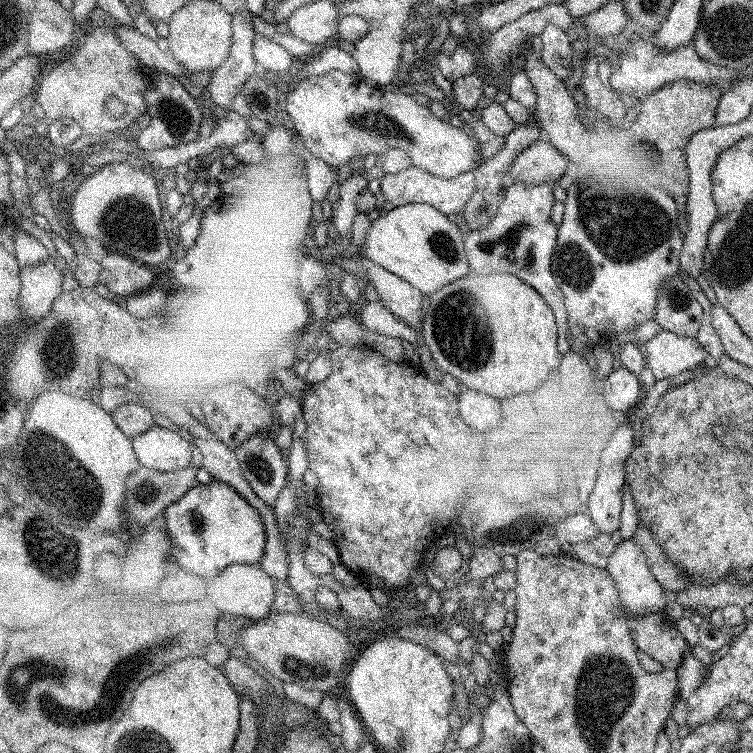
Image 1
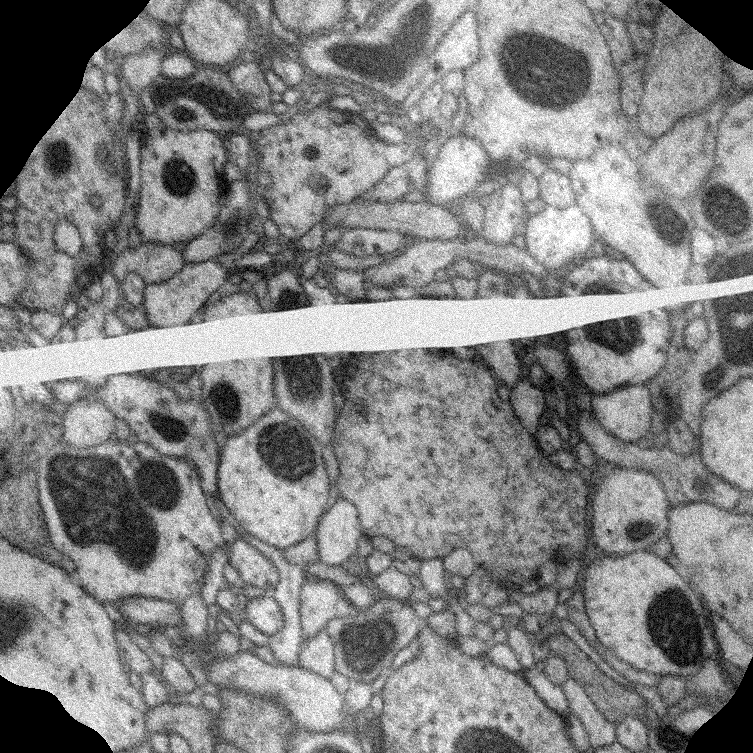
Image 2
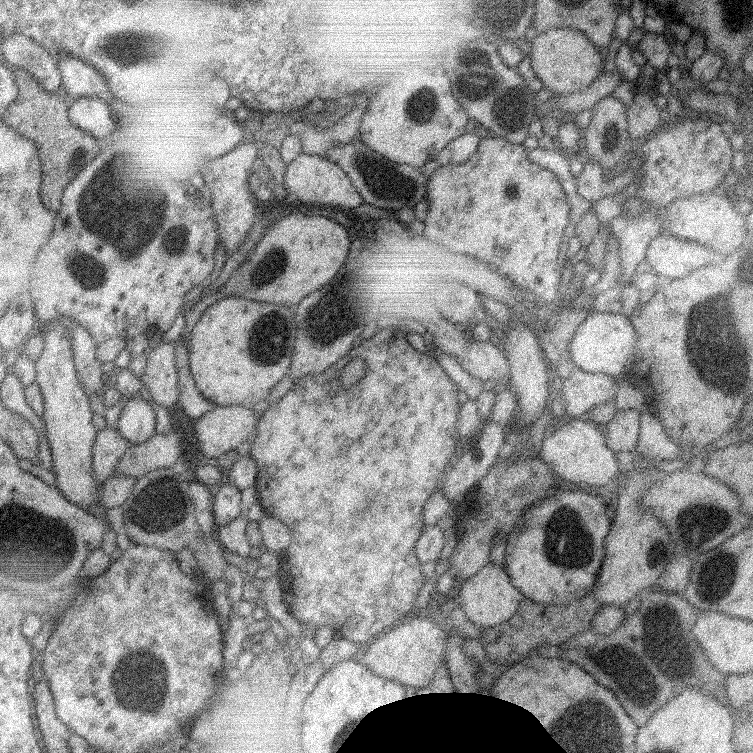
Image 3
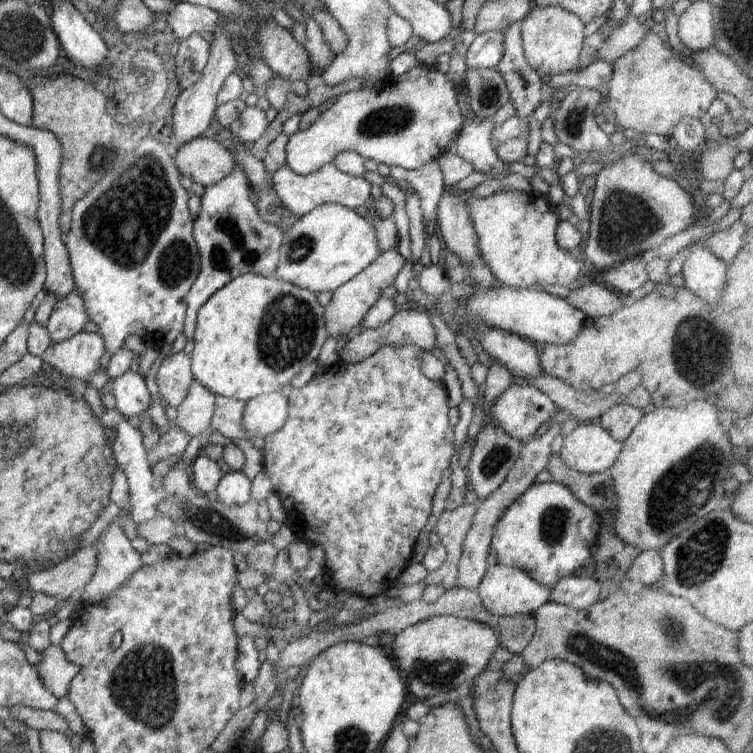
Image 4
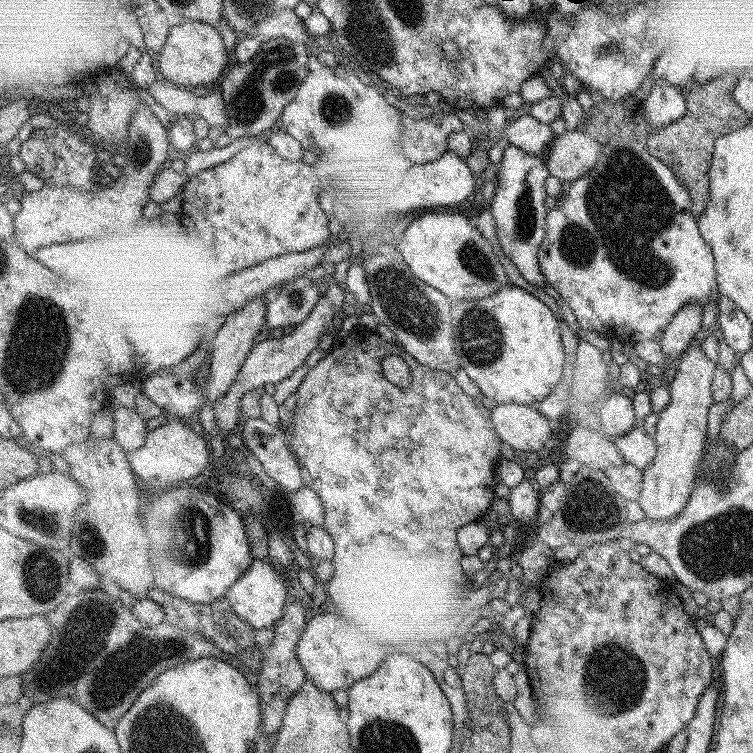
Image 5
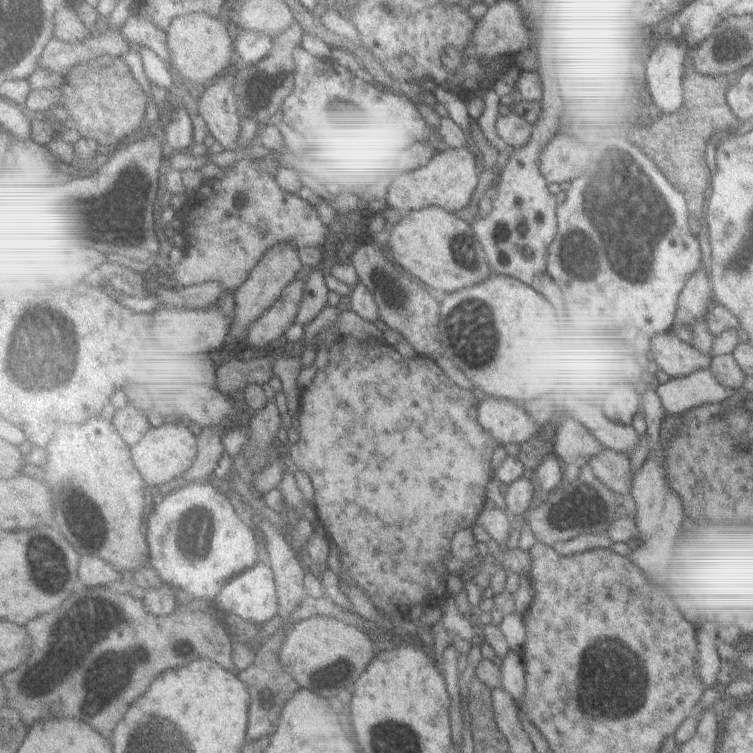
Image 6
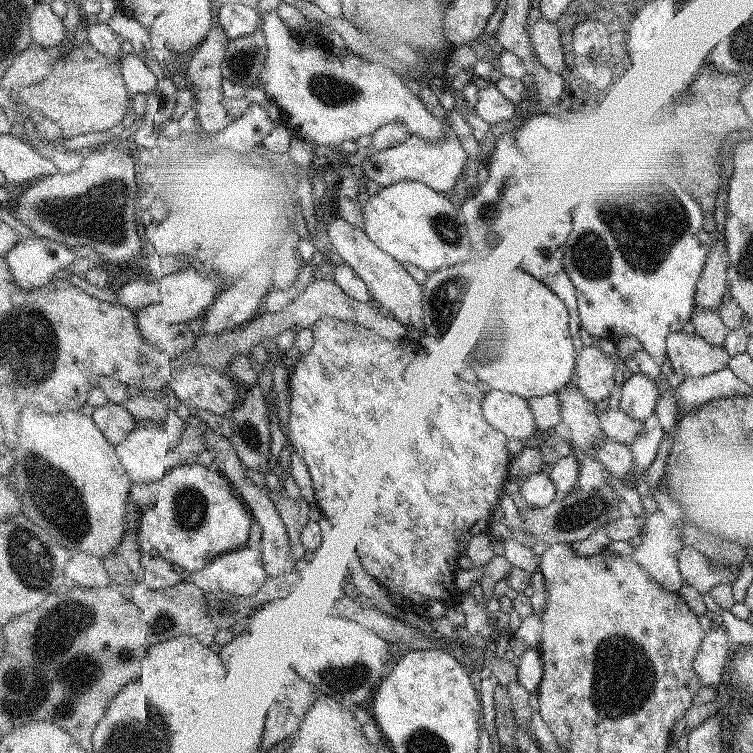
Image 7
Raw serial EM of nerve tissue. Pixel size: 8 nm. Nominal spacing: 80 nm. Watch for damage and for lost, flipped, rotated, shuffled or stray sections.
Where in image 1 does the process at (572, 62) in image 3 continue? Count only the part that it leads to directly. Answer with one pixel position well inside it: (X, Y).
(202, 33)

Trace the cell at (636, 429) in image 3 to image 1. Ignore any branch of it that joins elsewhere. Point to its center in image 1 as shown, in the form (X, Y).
(134, 420)

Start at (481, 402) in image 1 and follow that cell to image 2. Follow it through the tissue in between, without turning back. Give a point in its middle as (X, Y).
(337, 533)

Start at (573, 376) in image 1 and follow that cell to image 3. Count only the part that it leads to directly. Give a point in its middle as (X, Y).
(159, 379)

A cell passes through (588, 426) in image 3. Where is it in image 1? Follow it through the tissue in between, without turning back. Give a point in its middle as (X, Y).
(162, 449)

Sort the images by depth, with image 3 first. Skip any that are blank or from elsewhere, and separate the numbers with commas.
3, 5, 2, 6, 7, 4, 1

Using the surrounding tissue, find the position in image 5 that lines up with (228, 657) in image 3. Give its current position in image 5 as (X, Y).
(524, 657)

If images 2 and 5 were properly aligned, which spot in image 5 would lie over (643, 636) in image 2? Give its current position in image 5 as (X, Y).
(420, 732)

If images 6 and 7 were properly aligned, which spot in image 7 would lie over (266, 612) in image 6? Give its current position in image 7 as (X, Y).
(254, 591)

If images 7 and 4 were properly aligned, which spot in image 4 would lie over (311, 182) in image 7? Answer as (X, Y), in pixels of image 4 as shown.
(417, 211)

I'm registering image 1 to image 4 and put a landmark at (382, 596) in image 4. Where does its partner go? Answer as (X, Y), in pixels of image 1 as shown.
(370, 596)

